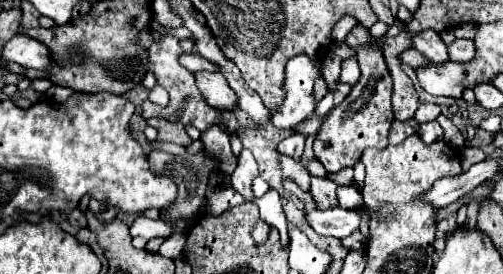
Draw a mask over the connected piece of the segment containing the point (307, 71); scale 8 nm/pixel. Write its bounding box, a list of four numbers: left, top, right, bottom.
[271,55,321,129]

